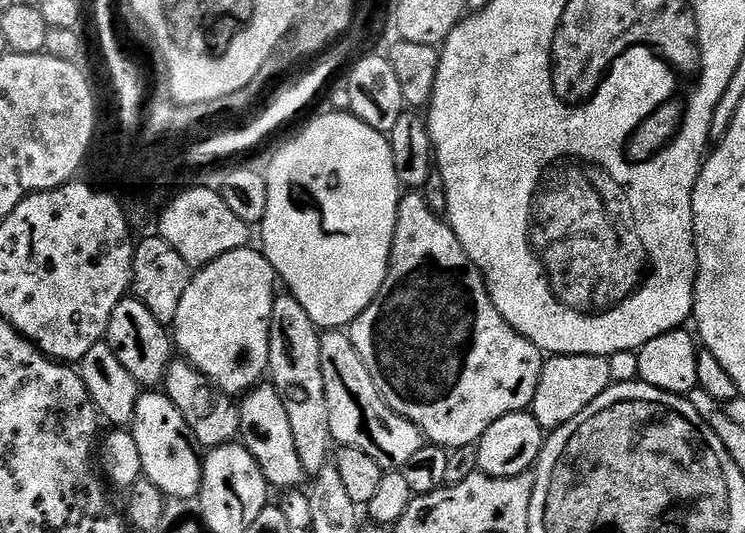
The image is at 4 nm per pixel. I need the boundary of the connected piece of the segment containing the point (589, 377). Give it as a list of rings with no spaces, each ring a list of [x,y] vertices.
[[[552,356],[545,359],[530,411],[541,428],[555,430],[570,422],[570,418],[582,414],[582,410],[586,410],[586,406],[611,384],[610,366],[603,356]]]

